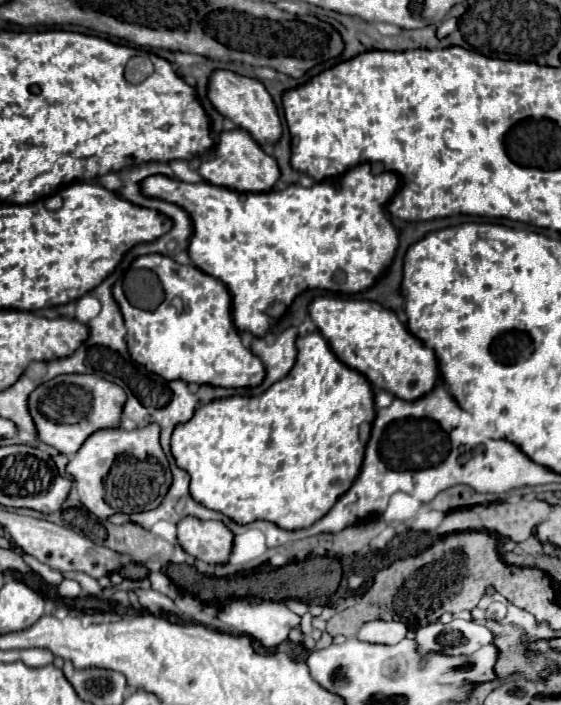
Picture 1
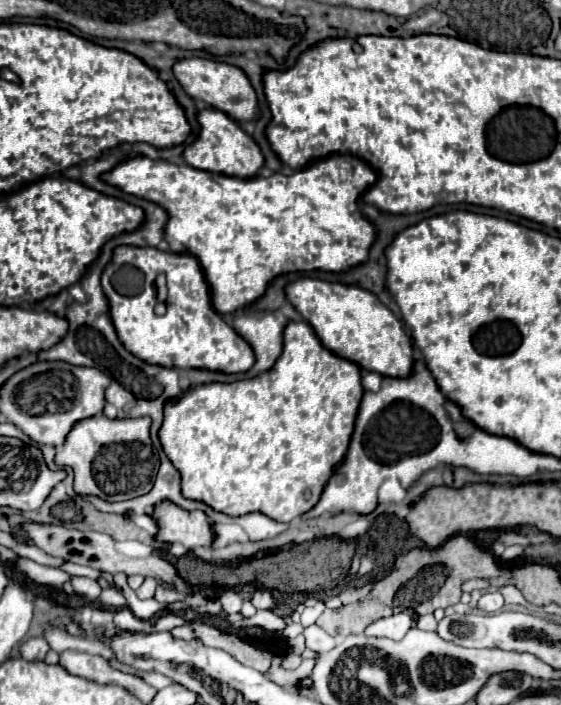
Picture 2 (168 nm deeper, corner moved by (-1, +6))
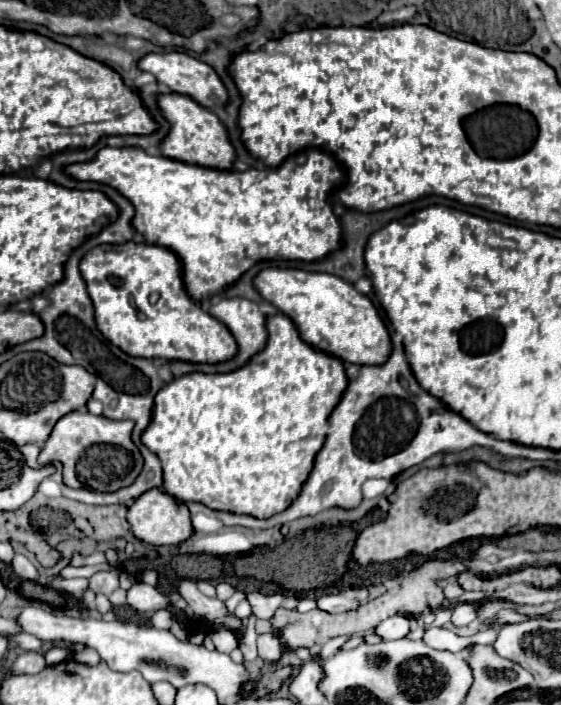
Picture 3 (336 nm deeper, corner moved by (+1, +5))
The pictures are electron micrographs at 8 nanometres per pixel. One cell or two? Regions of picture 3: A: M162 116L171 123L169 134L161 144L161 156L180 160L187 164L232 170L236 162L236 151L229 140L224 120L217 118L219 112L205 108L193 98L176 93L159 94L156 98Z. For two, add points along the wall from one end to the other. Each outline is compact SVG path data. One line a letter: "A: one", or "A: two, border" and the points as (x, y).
A: one

